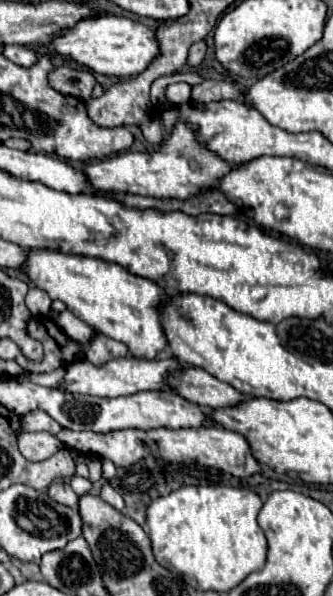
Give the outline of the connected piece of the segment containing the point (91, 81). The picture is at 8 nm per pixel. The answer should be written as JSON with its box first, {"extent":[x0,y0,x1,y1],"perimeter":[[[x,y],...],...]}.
{"extent":[49,67,95,101],"perimeter":[[[57,67],[49,75],[49,83],[63,95],[79,97],[81,101],[91,99],[91,91],[95,87],[95,77],[85,69],[71,69],[71,67]]]}

